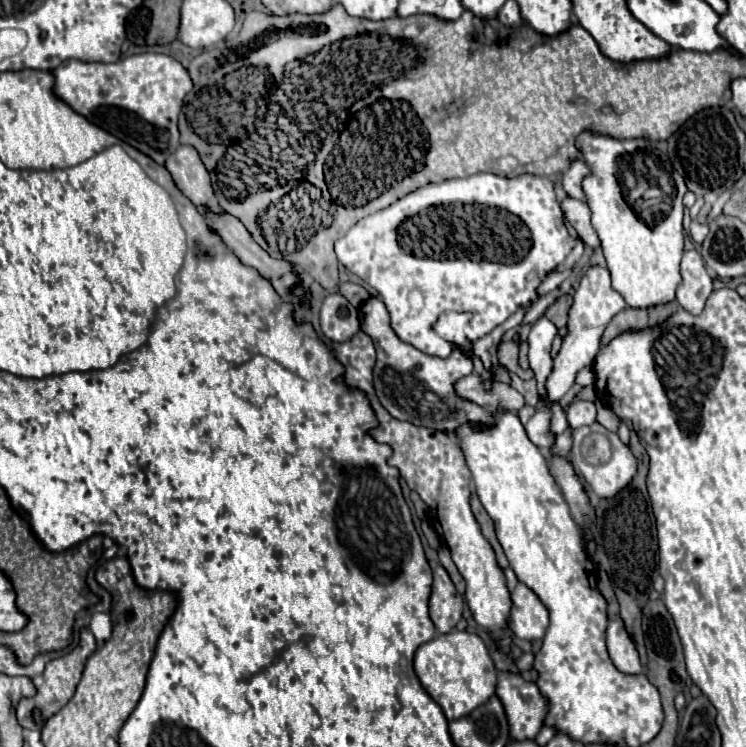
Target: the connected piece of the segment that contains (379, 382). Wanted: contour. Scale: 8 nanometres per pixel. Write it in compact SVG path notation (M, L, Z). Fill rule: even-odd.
M370 296L362 304L360 312L362 332L366 332L372 338L378 356L374 366L376 396L394 418L410 420L412 424L426 428L438 428L446 434L454 434L454 428L458 428L458 424L464 424L466 420L490 422L488 410L472 402L466 402L454 394L454 382L472 372L470 360L466 360L462 352L452 352L448 358L438 358L424 354L418 348L398 340L398 336L394 336L394 330L390 328L390 316L386 312L386 306L376 296Z

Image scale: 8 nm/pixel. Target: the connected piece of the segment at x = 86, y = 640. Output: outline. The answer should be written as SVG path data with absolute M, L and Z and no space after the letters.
M84 628L80 632L80 644L68 652L66 656L62 656L60 660L50 660L46 664L46 670L44 670L44 684L38 688L38 694L34 698L22 698L18 708L16 708L16 716L18 716L18 722L22 728L28 728L28 730L42 730L44 724L46 724L46 718L54 716L76 692L76 686L82 678L82 670L84 670L84 664L88 660L88 656L96 650L96 640L94 640L94 634Z

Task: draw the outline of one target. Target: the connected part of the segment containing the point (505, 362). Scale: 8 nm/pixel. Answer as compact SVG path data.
M502 342L497 348L497 359L500 366L513 372L523 380L534 378L533 371L522 369L518 364L519 346L514 342Z

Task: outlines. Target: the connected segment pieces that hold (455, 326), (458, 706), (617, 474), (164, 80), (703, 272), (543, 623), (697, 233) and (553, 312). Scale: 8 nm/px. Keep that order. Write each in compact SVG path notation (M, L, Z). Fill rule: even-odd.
M446 312L446 314L440 314L440 316L438 316L438 320L432 324L432 330L434 330L438 336L446 338L448 342L452 342L454 348L466 352L468 358L470 358L472 364L474 364L474 374L484 376L484 374L488 374L488 372L486 372L482 360L474 354L474 350L472 350L472 340L468 340L468 336L466 336L466 332L464 332L464 324L468 324L470 318L472 318L470 312L458 312L458 314L456 314L456 312Z
M456 630L422 644L414 656L414 670L424 690L432 696L434 702L438 702L448 720L470 714L474 708L486 704L496 694L498 672L488 654L488 648L476 634Z
M594 422L590 426L575 429L572 438L574 438L574 446L572 446L574 468L582 474L588 488L598 498L616 496L622 488L626 488L626 484L630 482L630 476L634 476L634 456L630 452L630 448L624 446L614 432L608 432L598 422ZM592 432L606 434L612 444L612 458L606 464L592 466L592 464L586 464L584 458L580 456L580 436L588 436Z
M136 54L119 59L114 64L64 60L52 70L54 94L88 122L114 134L122 142L134 146L154 162L162 164L180 146L178 116L184 106L184 96L192 90L192 80L186 68L166 54Z
M686 250L682 258L682 282L676 288L676 300L688 312L702 312L706 298L712 292L714 278L708 272L698 250Z
M520 582L512 592L512 602L514 602L514 608L510 612L510 630L514 632L514 636L522 640L540 640L548 628L548 610L542 604L542 600L526 584Z
M692 220L692 224L690 224L690 236L692 236L692 240L694 240L696 244L702 244L702 240L706 238L706 232L708 232L708 226Z
M562 296L562 298L558 298L548 310L546 310L546 318L552 322L552 324L556 324L558 328L562 326L566 326L566 316L568 316L568 308L570 308L570 296Z

